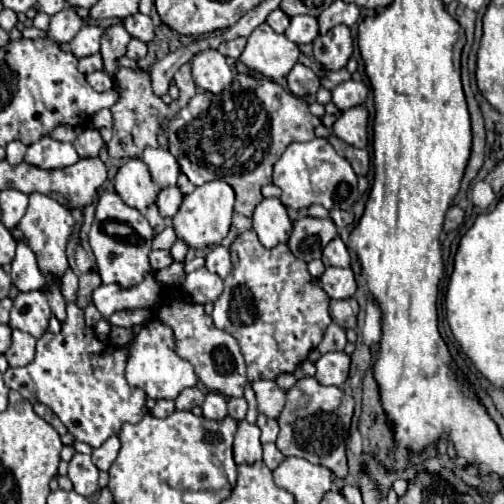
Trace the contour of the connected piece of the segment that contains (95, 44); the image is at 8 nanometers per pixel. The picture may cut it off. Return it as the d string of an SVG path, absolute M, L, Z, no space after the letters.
M84 24L82 30L70 42L72 54L76 58L98 54L100 52L100 40L102 40L104 32L106 32L104 26L88 26L88 24Z

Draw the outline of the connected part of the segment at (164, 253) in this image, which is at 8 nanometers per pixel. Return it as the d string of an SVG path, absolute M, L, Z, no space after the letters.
M152 250L152 252L150 252L150 266L152 266L154 270L166 268L166 266L170 266L172 262L174 262L174 258L172 258L170 250Z

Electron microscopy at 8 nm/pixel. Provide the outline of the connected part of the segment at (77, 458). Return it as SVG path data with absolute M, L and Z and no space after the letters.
M74 454L68 466L68 478L72 480L74 490L82 496L90 496L98 490L98 468L88 454Z

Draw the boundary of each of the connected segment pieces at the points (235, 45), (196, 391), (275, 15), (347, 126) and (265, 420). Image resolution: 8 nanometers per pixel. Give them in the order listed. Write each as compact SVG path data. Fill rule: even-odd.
M240 36L240 38L234 38L234 40L230 40L230 42L224 42L224 44L220 44L220 52L222 52L224 56L238 58L238 56L242 54L244 46L246 46L246 38L244 38L244 36Z
M196 386L186 388L184 392L180 392L180 396L176 398L176 408L178 410L190 410L192 406L202 406L204 402L204 392Z
M276 8L274 12L270 12L268 14L268 18L266 18L266 22L270 24L270 28L274 30L274 32L278 32L278 34L282 34L284 32L284 28L288 28L288 22L290 22L290 18L280 10L280 8Z
M364 106L350 108L340 114L332 126L334 134L356 148L368 146L368 110Z
M258 414L258 428L262 430L262 442L276 442L278 436L278 422L264 414Z

